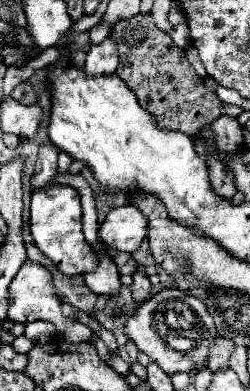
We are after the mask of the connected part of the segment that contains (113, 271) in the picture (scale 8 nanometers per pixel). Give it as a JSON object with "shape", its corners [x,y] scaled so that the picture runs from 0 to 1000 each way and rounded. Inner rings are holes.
{"shape":[[[396,650],[404,660],[404,675],[396,675],[396,691],[364,696],[340,706],[340,726],[380,747],[380,752],[412,752],[412,757],[436,757],[452,767],[468,767],[476,757],[476,737],[484,737],[484,721],[476,721],[476,691],[460,680],[460,670],[412,650]]]}

